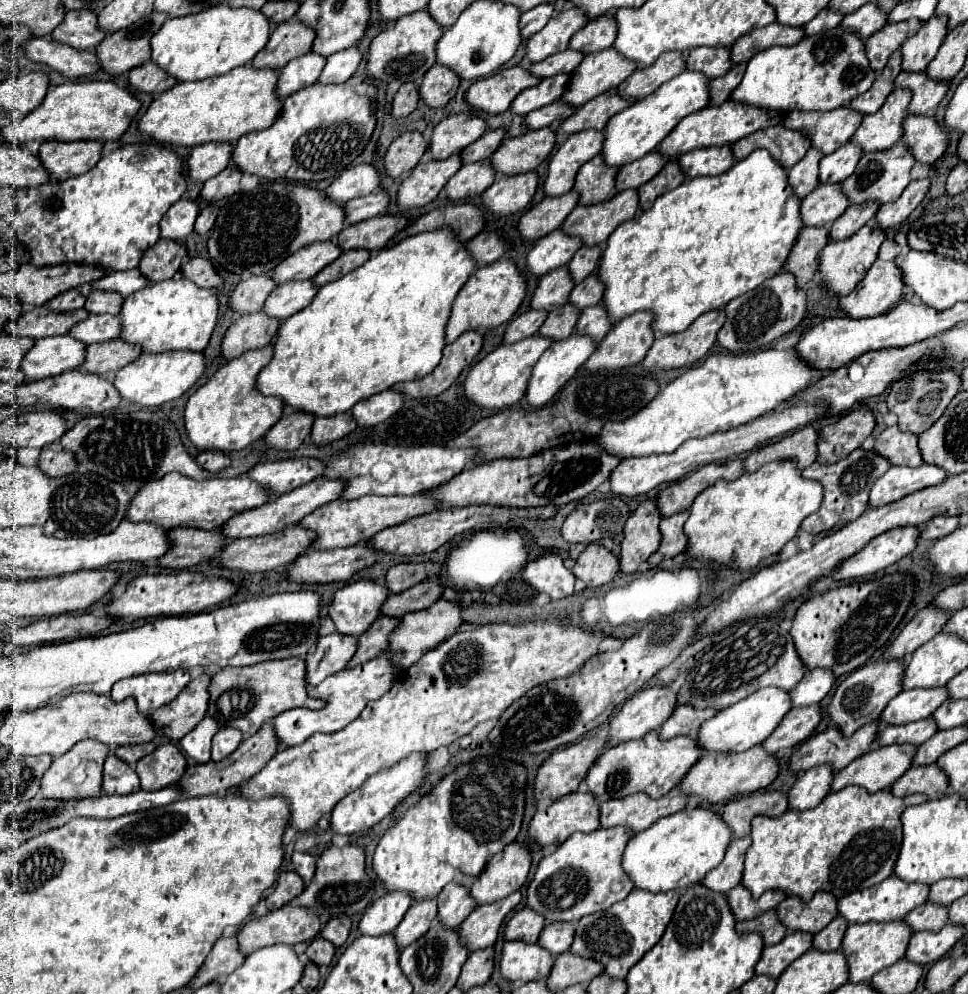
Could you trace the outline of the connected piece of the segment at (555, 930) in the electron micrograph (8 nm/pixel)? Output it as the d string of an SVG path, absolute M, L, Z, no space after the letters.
M549 923L545 925L537 943L539 947L547 949L553 957L557 957L559 953L569 949L569 945L573 943L573 933L573 923Z

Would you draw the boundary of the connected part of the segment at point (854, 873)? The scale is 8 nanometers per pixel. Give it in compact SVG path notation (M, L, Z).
M849 785L839 793L829 793L817 807L809 811L783 813L777 819L755 817L751 821L751 847L745 855L745 869L741 885L751 891L751 897L761 897L765 891L783 891L785 895L797 895L803 903L809 903L817 891L829 891L833 897L841 899L847 893L859 889L869 889L885 881L899 855L901 847L901 813L915 803L927 801L925 795L909 795L905 799L893 797L887 789L877 793L867 793L863 787Z

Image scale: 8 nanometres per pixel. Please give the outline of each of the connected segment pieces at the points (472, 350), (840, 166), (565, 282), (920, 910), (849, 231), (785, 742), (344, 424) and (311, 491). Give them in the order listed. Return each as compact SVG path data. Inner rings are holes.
M475 331L463 333L455 343L445 345L443 349L443 361L435 367L435 371L419 381L407 381L393 385L393 391L405 395L405 397L431 397L443 393L457 377L459 373L475 359L475 355L481 351L483 337Z
M845 143L837 151L825 155L819 163L819 185L835 185L845 181L853 173L861 155L863 151L851 143Z
M559 267L555 271L549 271L547 275L543 275L537 283L537 289L531 297L529 309L537 309L537 311L553 311L561 305L567 303L567 297L573 289L573 281L571 275L567 271L567 267Z
M923 903L911 913L907 913L905 923L913 933L917 931L939 931L947 923L947 907L935 903Z
M871 203L871 205L853 205L849 207L831 227L829 227L829 237L831 241L845 241L847 237L851 237L853 233L857 233L875 213L877 213L879 205Z
M817 705L791 709L787 717L783 717L779 727L775 727L775 731L767 737L767 741L761 743L761 747L771 755L775 755L779 749L795 747L813 733L819 721L821 721L821 711Z
M339 413L335 417L317 417L311 429L311 441L315 445L329 445L337 439L343 439L355 429L355 421L351 413Z
M315 479L311 483L305 483L301 487L297 487L291 493L285 493L281 497L275 497L273 501L269 501L263 507L251 509L251 511L243 511L237 513L237 517L231 517L229 521L225 521L225 525L219 527L219 533L227 533L227 541L231 539L239 539L239 537L259 537L259 535L267 535L267 533L279 533L283 529L287 529L287 525L299 525L301 519L309 513L313 513L317 507L339 499L343 491L343 483L341 481L333 481L333 479Z

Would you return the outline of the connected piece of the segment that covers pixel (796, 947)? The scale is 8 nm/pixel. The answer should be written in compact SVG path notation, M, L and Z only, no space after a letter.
M789 933L783 941L773 947L765 947L755 967L755 975L779 977L797 957L811 949L811 933Z

